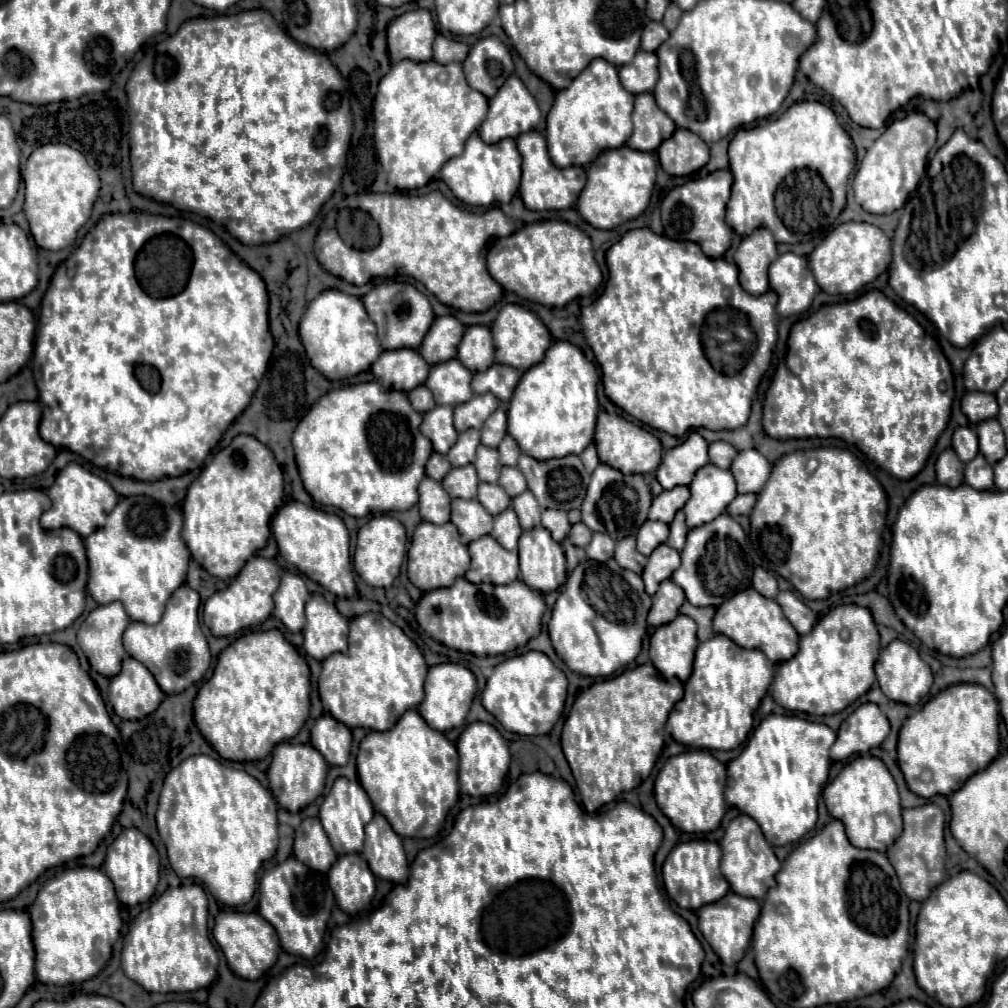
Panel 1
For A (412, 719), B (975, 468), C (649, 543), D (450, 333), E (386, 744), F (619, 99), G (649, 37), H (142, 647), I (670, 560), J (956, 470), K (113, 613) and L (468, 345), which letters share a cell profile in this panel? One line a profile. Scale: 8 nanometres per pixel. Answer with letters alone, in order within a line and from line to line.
A E
B
C
D
F
G
H
I
J
K
L

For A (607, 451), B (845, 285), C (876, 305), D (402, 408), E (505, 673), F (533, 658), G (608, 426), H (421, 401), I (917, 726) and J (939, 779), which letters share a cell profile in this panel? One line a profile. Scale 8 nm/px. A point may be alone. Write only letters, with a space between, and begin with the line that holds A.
A G
B
C
D
E F
H
I J

